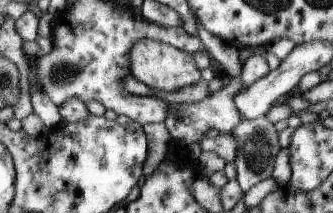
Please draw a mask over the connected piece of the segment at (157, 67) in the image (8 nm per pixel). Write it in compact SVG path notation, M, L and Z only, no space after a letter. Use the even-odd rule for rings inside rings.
M143 39L133 44L129 52L129 70L136 83L143 83L154 90L175 92L181 88L197 84L201 78L201 69L197 66L197 54L178 49L170 43Z

